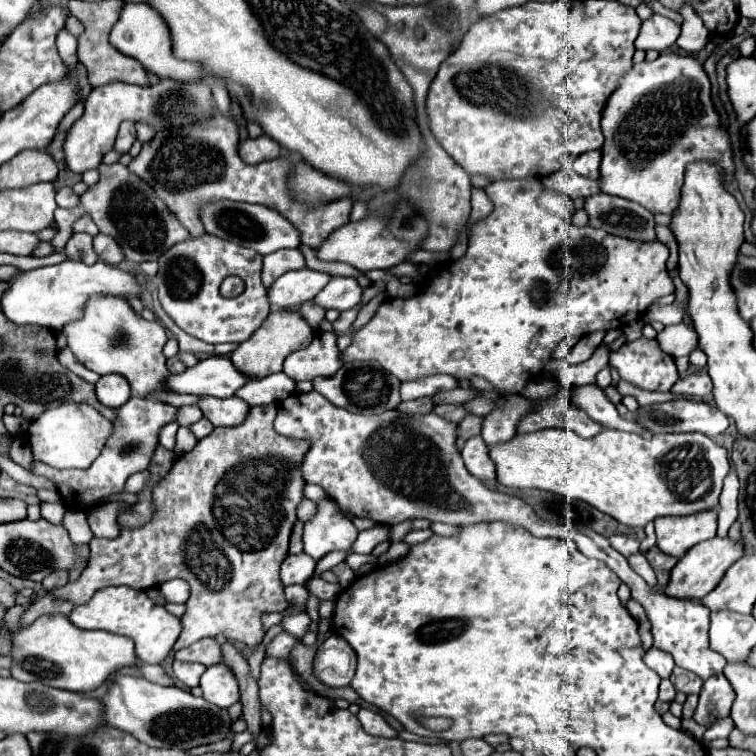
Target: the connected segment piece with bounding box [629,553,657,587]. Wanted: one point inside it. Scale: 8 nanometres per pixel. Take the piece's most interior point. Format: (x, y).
(638, 563)

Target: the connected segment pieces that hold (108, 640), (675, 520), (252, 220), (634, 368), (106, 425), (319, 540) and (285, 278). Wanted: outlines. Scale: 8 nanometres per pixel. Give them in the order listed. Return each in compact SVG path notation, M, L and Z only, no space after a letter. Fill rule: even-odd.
M41 617L13 637L11 673L21 681L41 681L49 687L71 685L69 691L89 693L105 683L105 679L123 667L137 665L135 643L109 631L85 631L75 627L67 617ZM77 685L87 685L85 689Z
M699 511L693 515L681 517L657 517L655 519L655 533L657 533L657 547L681 559L689 547L711 539L717 531L717 511Z
M217 201L217 203L209 203L209 205L201 205L199 217L209 235L217 235L221 239L241 243L243 247L251 247L261 255L267 255L267 253L273 253L273 251L279 251L285 247L299 247L299 243L301 243L297 229L283 215L279 215L277 211L263 207L263 205Z
M637 339L613 351L609 365L615 367L621 379L647 391L669 391L679 379L673 357L661 351L655 339Z
M65 403L47 409L39 419L31 421L25 435L33 451L33 461L45 463L55 469L87 469L99 457L111 433L113 433L113 423L105 419L91 405Z
M325 497L317 503L315 515L305 523L303 545L305 553L319 561L331 551L349 553L359 531L351 519L339 509L339 505Z
M303 267L299 271L287 271L281 275L267 291L269 303L273 307L299 307L311 301L327 283L331 281L329 273L313 271Z

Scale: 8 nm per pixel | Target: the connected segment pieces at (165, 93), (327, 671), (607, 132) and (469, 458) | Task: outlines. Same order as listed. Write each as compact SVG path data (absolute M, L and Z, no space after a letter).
M161 79L157 85L151 87L139 87L129 83L107 83L89 93L85 101L85 113L67 131L67 137L63 141L65 163L77 175L83 175L89 169L97 169L103 155L113 149L119 123L125 119L145 121L151 127L155 127L155 131L159 131L173 125L207 119L211 107L213 103L207 83L185 85L185 83L171 83L169 79Z
M331 635L315 655L313 673L329 687L347 687L355 675L355 663L357 657L349 643L339 635Z
M661 53L655 61L643 61L643 63L637 63L631 67L631 71L627 71L619 83L619 87L609 95L605 107L603 107L603 113L601 113L601 129L603 129L603 135L605 135L605 145L603 145L603 161L601 161L601 191L603 193L609 193L609 195L617 195L617 197L625 197L629 201L635 201L635 203L641 203L643 207L647 207L649 211L659 211L659 213L667 213L671 215L679 203L679 191L681 191L681 183L683 183L683 171L685 171L685 165L691 163L691 161L697 161L697 159L711 159L711 161L717 161L721 165L721 171L723 171L723 181L729 181L733 179L733 171L735 171L735 165L733 165L733 159L731 159L731 145L729 145L729 135L727 131L721 127L719 123L719 115L715 113L715 109L711 107L711 85L709 85L709 79L703 71L703 65L693 59L693 57L687 57L687 55L677 55L677 53Z
M477 435L477 437L471 437L463 451L463 461L465 461L465 467L477 477L477 479L495 479L495 463L493 459L489 457L489 447L485 445L485 441Z

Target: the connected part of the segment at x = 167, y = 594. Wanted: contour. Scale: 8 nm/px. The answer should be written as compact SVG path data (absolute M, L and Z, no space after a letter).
M171 579L171 581L163 583L159 587L159 591L169 603L187 603L187 599L189 599L189 585L181 579Z

